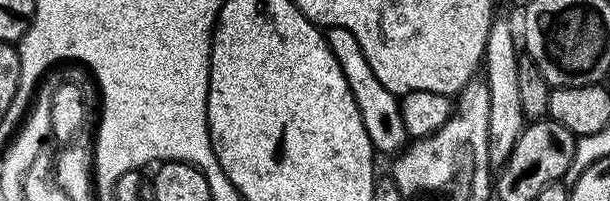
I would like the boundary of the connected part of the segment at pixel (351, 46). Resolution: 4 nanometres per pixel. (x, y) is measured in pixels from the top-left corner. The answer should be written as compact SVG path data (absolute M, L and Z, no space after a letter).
M341 25L332 26L328 30L327 40L329 50L333 52L335 59L340 63L343 75L349 84L349 90L353 93L357 110L361 112L363 127L367 131L374 150L397 148L400 150L406 144L407 134L401 118L398 94L391 92L387 87L383 87L383 83L379 83L375 71L371 71L371 67L363 55L363 47L359 43L359 39L355 39L355 35L351 35L351 31L347 31Z

